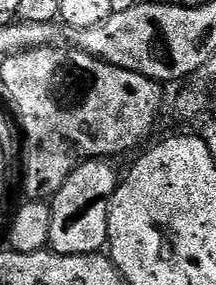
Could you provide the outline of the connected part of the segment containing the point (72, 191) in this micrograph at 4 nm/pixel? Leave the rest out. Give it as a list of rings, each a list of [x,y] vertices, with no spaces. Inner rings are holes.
[[[96,159],[81,163],[69,175],[69,179],[57,191],[54,197],[50,198],[51,222],[49,223],[48,246],[52,253],[61,255],[89,255],[106,250],[109,245],[107,232],[109,231],[109,211],[111,210],[111,200],[115,194],[115,189],[121,180],[120,174],[115,174],[115,169],[110,160]]]

